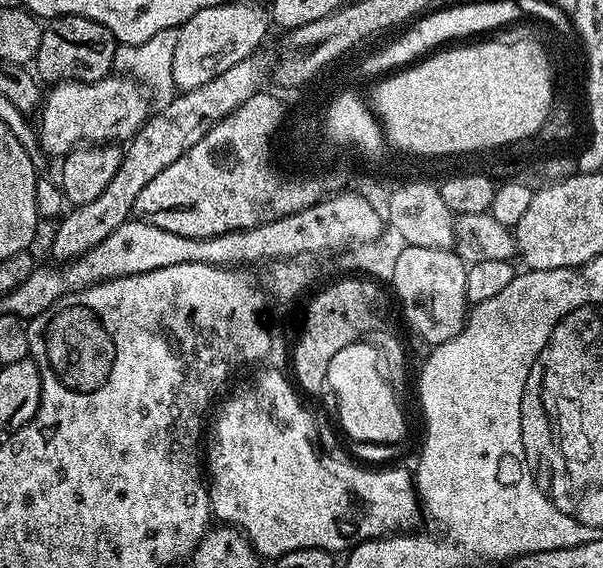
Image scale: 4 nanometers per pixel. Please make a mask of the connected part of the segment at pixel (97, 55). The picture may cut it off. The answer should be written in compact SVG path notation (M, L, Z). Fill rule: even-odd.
M58 16L44 25L35 61L36 75L48 82L101 80L113 72L117 45L115 37L99 22L82 16Z

